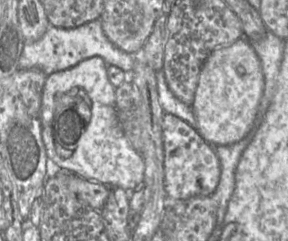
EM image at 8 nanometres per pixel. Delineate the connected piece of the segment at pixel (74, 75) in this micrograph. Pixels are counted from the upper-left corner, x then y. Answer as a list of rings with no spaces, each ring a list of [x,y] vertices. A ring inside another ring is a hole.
[[[100,56],[87,58],[77,65],[47,76],[42,93],[42,138],[47,156],[62,168],[80,177],[126,191],[141,188],[144,181],[144,161],[126,138],[116,111],[115,88],[107,76],[107,63]]]

